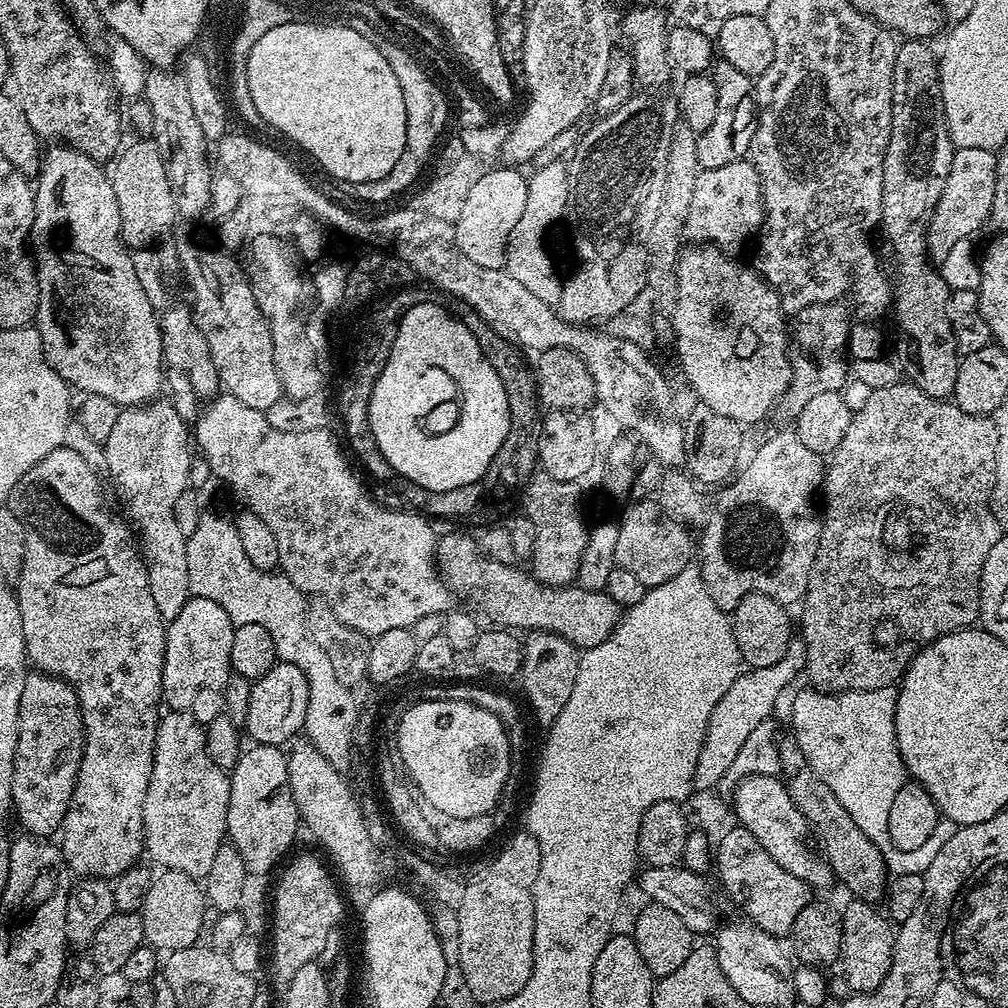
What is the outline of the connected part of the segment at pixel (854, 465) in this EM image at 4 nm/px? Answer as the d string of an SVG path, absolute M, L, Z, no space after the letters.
M897 382L881 389L874 389L867 393L864 405L860 409L851 413L852 420L846 429L846 434L842 435L842 440L837 448L827 457L824 478L822 481L822 523L820 525L820 545L814 558L814 566L810 570L810 578L806 586L806 594L802 601L800 612L800 626L798 622L798 632L803 637L806 646L806 664L804 672L813 689L818 692L861 692L862 690L882 690L891 688L897 682L904 679L904 672L912 664L912 660L927 646L933 644L938 638L946 634L958 631L959 628L971 628L980 618L980 575L982 566L986 562L986 554L990 554L994 542L1002 539L1002 525L996 521L996 516L992 512L992 487L996 481L996 422L991 415L975 416L960 409L957 404L948 400L935 400L930 398L918 386L907 382Z

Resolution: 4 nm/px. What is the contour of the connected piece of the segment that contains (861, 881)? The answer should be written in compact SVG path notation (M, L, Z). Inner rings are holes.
M791 734L785 736L785 740L783 737L778 743L778 758L783 779L787 783L794 806L806 818L811 831L818 838L817 841L821 845L828 846L827 852L822 855L832 867L833 877L837 881L841 880L852 891L851 895L855 899L869 902L883 901L890 883L890 873L879 846L870 842L870 838L866 838L862 830L858 830L854 818L846 814L846 806L842 806L838 798L834 798L834 790L830 790L830 786L826 786L826 782L822 782L822 778L814 774L806 754L802 754L798 746L796 737Z

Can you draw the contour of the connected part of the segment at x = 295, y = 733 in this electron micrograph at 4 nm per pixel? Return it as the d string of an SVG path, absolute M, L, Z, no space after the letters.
M277 662L265 676L252 681L250 706L246 708L243 727L257 744L287 745L301 735L309 702L310 686L306 674L302 674L298 666Z

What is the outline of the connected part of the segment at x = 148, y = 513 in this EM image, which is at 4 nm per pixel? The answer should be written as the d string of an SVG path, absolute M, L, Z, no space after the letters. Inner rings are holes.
M157 398L147 404L121 410L114 428L103 440L102 448L112 484L138 537L154 606L158 606L158 614L164 621L178 618L182 606L186 606L192 596L186 566L188 538L182 534L175 517L178 498L190 488L188 475L192 472L193 449L190 447L189 425L188 428L184 425L174 405L167 404L164 398Z

